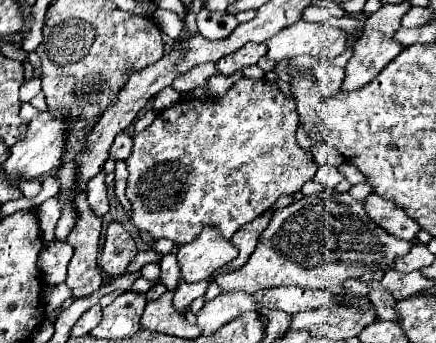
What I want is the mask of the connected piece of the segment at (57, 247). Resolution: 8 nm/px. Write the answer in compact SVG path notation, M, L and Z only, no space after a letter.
M47 241L43 245L43 251L39 253L39 269L47 283L57 285L65 281L67 275L67 263L71 261L73 247L65 241Z

